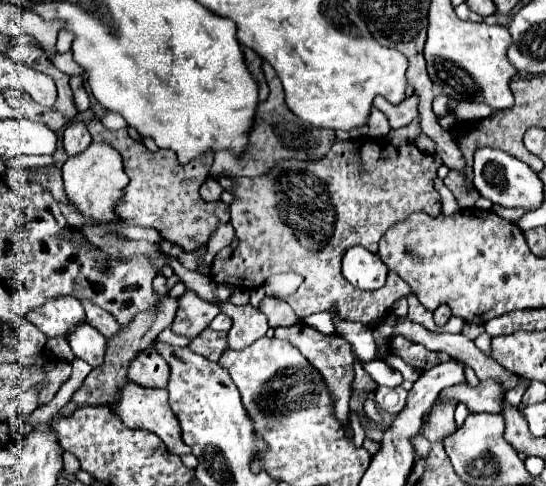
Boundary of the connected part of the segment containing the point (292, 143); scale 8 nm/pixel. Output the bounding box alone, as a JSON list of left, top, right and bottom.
[209,62,335,178]

